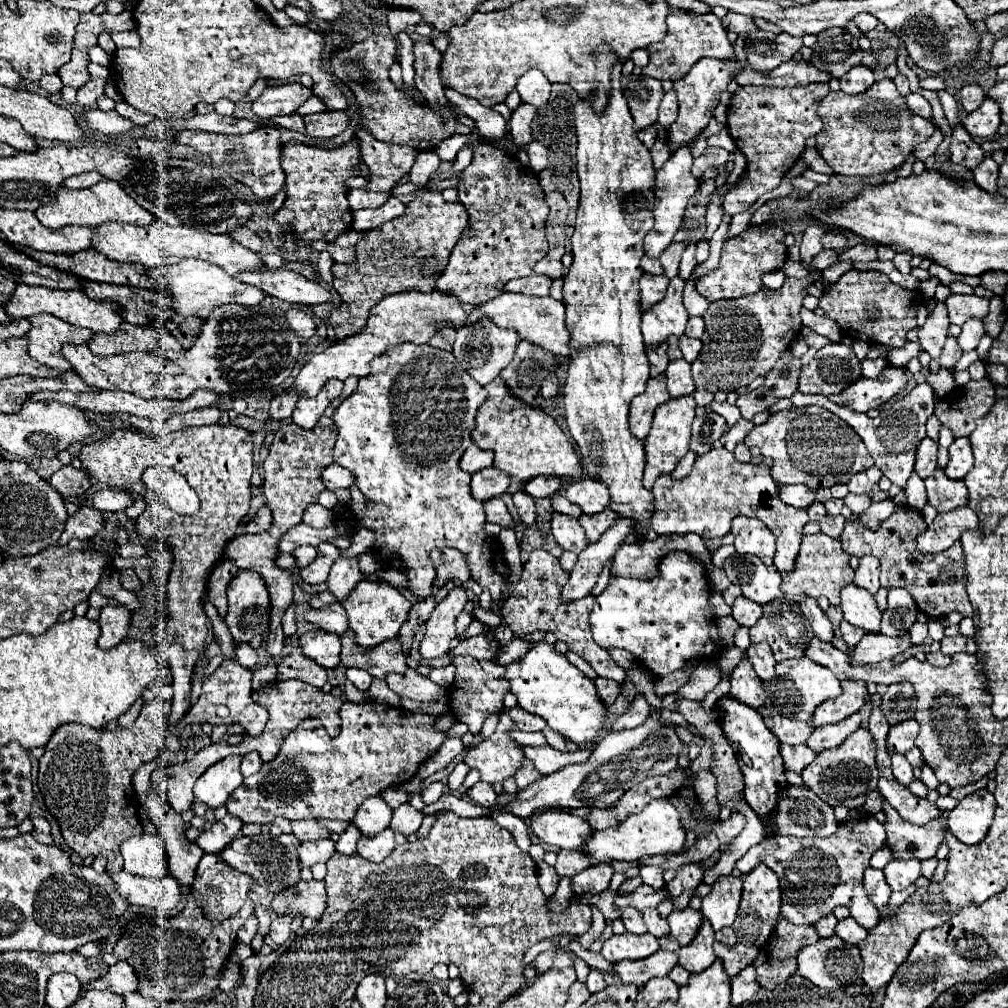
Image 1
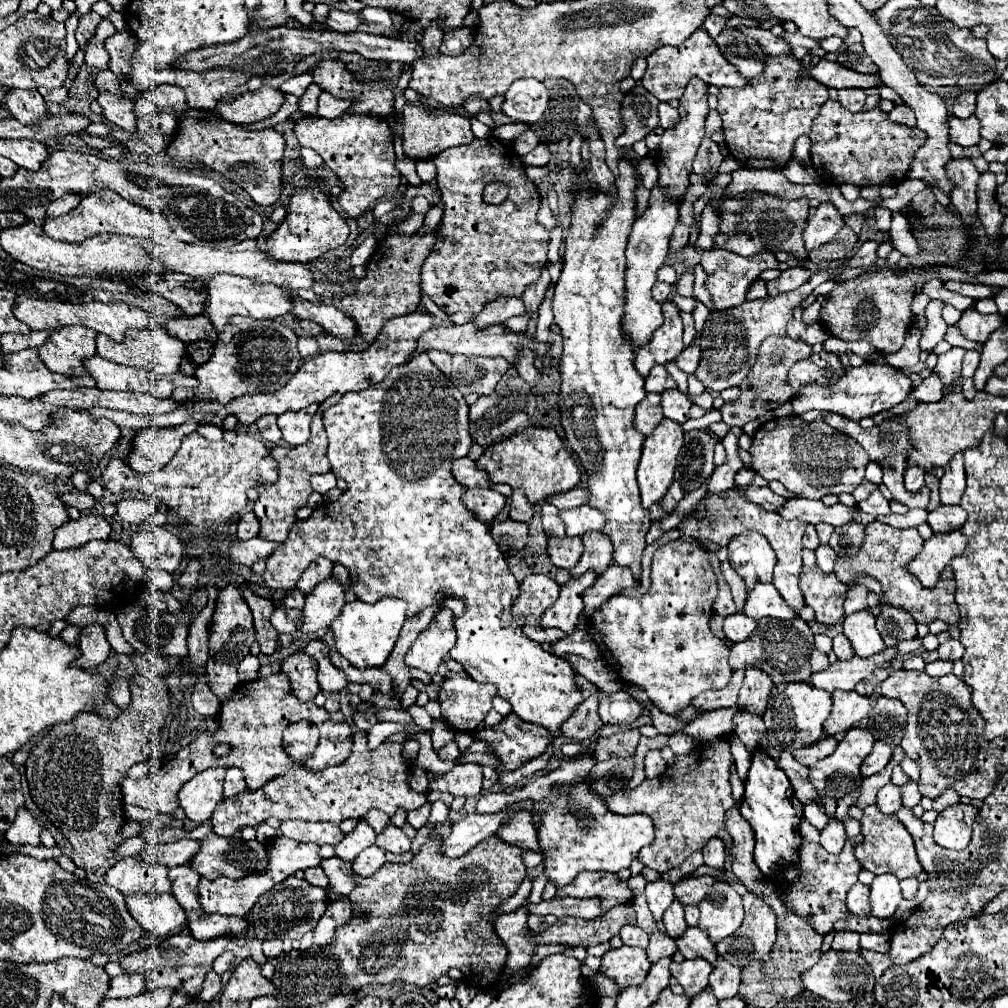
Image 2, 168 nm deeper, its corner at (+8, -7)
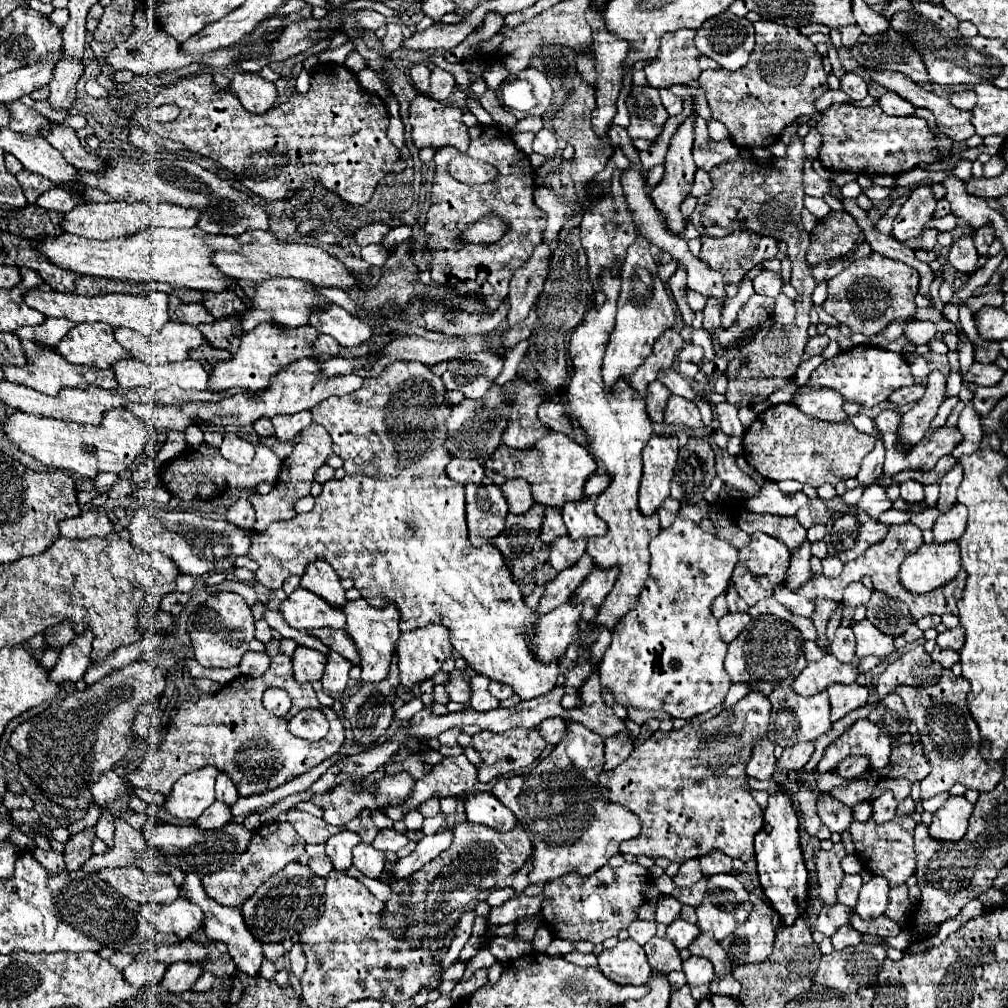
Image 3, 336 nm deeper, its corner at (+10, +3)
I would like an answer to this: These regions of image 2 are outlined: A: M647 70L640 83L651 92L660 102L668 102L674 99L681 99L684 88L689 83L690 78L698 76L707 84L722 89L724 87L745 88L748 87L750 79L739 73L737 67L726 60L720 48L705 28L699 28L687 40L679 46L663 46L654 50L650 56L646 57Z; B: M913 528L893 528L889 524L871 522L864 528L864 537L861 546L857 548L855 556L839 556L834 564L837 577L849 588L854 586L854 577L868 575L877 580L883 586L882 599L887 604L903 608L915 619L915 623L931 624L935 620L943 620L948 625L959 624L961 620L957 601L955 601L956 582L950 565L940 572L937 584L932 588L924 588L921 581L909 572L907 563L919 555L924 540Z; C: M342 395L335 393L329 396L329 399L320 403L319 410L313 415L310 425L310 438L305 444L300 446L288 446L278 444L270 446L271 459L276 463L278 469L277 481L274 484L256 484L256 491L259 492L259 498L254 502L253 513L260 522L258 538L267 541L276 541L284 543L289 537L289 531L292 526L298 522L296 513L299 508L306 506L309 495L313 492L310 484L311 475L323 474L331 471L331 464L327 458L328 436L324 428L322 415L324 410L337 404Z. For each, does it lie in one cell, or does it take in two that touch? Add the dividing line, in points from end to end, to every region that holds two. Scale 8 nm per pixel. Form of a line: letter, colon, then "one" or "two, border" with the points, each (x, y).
A: one
B: one
C: one

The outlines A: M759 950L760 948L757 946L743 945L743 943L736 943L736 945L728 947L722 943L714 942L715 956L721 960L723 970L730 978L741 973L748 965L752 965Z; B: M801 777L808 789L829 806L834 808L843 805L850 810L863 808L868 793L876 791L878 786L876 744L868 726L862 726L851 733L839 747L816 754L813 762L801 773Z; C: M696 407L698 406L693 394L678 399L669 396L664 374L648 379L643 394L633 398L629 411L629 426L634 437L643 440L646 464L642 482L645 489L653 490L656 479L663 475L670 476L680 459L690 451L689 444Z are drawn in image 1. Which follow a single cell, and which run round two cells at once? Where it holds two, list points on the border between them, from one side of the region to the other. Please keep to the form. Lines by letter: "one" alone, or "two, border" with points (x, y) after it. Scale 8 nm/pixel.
A: one
B: one
C: two, border (671, 399), (665, 401), (654, 412), (651, 426), (643, 440)

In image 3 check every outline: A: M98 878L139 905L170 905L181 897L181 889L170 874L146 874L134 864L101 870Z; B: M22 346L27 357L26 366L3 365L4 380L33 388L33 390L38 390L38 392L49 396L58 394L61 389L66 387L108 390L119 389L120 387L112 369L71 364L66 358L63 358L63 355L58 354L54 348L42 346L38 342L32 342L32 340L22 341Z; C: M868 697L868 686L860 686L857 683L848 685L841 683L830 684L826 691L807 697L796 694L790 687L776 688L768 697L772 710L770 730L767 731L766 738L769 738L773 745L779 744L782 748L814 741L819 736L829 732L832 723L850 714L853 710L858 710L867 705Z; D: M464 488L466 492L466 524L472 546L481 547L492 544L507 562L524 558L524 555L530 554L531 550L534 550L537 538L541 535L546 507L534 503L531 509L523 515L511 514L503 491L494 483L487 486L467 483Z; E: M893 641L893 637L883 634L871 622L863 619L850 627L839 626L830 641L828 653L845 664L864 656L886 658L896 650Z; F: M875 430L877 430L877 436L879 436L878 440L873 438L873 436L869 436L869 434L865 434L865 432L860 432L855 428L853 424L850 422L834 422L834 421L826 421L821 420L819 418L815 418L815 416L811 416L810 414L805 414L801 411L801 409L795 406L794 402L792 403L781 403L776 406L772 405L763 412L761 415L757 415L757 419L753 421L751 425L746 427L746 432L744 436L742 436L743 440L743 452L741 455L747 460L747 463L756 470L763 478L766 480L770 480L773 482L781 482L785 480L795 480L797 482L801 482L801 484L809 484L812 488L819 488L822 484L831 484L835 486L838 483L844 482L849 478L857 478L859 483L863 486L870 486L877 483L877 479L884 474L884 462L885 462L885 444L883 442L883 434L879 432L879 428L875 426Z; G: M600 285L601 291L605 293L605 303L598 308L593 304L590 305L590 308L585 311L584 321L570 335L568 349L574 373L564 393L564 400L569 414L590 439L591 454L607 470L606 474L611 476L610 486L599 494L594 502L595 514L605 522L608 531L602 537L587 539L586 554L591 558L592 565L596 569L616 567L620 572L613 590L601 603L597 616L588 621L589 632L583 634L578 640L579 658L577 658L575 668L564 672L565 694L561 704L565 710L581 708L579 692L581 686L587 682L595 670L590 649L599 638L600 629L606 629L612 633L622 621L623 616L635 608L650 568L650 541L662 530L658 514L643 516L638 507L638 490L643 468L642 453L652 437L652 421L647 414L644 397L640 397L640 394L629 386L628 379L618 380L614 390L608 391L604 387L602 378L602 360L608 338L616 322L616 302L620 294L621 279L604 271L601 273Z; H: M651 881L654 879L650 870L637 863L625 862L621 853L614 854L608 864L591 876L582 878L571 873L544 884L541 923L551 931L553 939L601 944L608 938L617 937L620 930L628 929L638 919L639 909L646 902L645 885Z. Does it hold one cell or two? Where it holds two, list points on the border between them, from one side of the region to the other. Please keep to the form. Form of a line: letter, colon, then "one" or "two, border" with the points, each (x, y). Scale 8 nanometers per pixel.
A: one
B: one
C: two, border (826, 690), (829, 707), (831, 723)
D: two, border (509, 513), (505, 519), (504, 530), (491, 543)
E: two, border (850, 626), (855, 639), (856, 658)
F: two, border (877, 440), (872, 450), (862, 460), (856, 476)
G: one
H: one

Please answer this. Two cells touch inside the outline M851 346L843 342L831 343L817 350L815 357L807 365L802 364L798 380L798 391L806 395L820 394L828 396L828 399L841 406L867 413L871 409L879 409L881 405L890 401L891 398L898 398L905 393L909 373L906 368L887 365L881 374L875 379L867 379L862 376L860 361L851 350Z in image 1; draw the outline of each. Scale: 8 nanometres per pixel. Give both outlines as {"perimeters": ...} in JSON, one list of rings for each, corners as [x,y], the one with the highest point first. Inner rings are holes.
{"perimeters":[[[[839,342],[817,350],[815,357],[801,366],[798,391],[806,395],[836,396],[860,380],[860,361],[851,348]]],[[[889,364],[884,368],[881,374],[875,377],[875,379],[867,379],[867,377],[861,376],[860,380],[848,385],[848,388],[844,392],[836,396],[828,396],[828,399],[837,405],[848,406],[848,408],[858,413],[866,414],[871,409],[878,410],[886,401],[890,401],[895,396],[899,398],[905,393],[905,387],[907,387],[907,381],[910,376],[906,368],[891,366]]]]}

